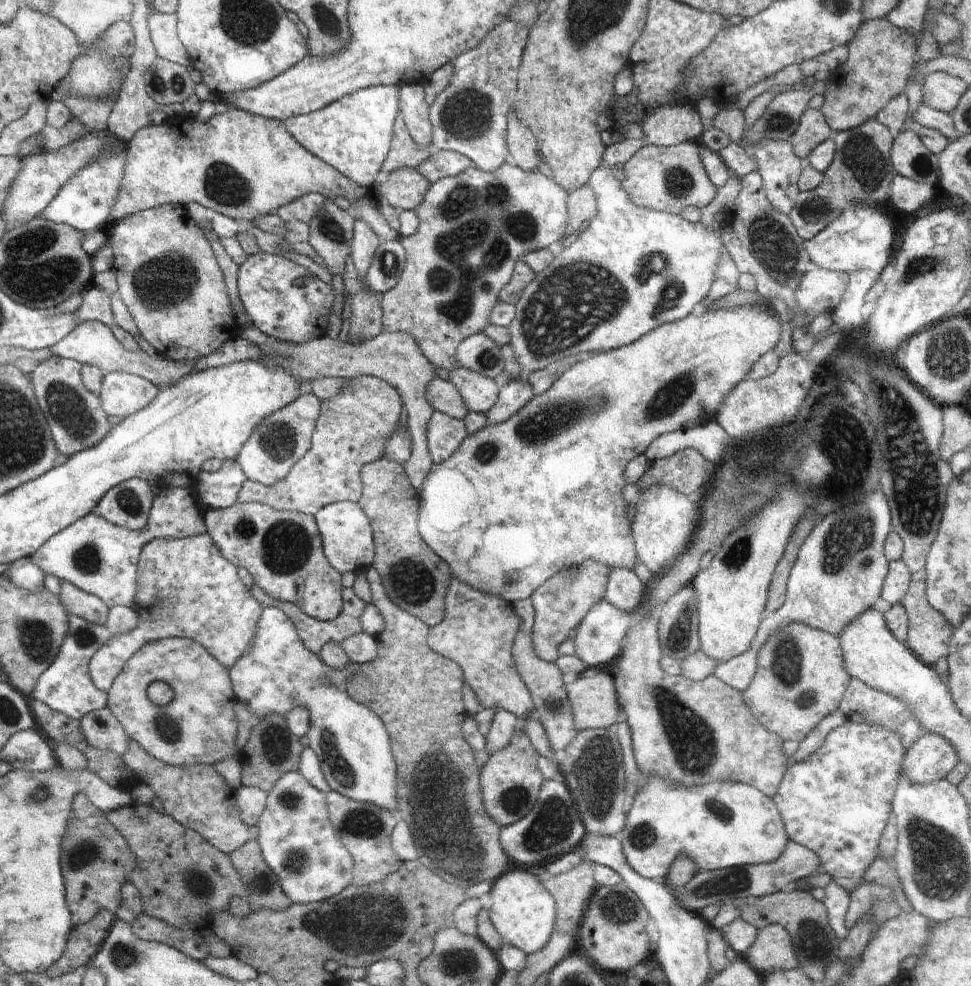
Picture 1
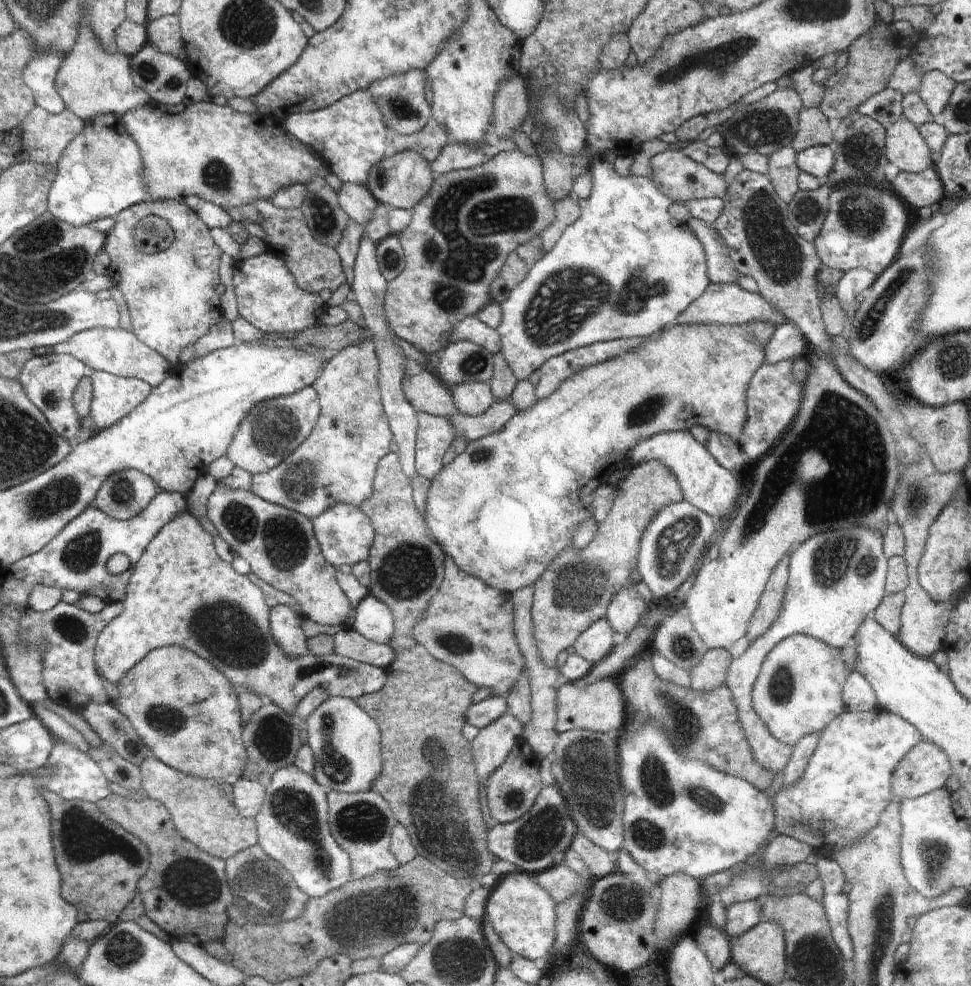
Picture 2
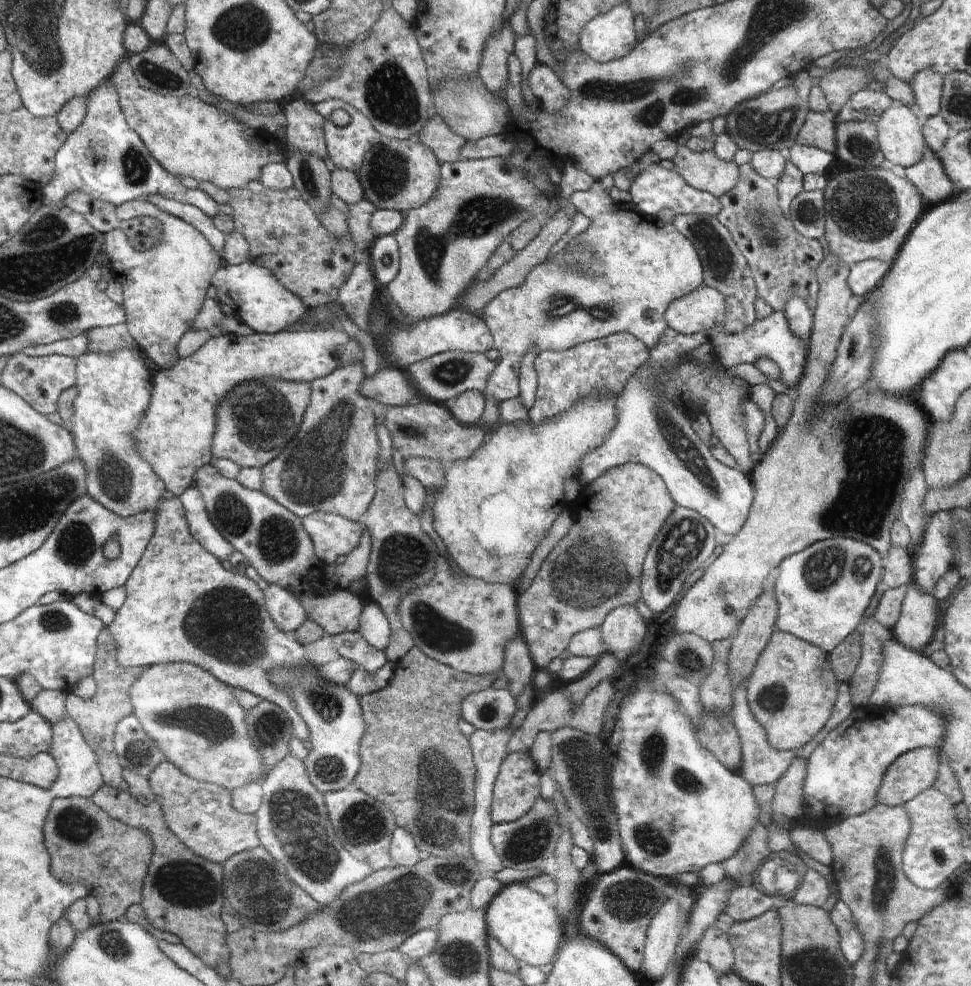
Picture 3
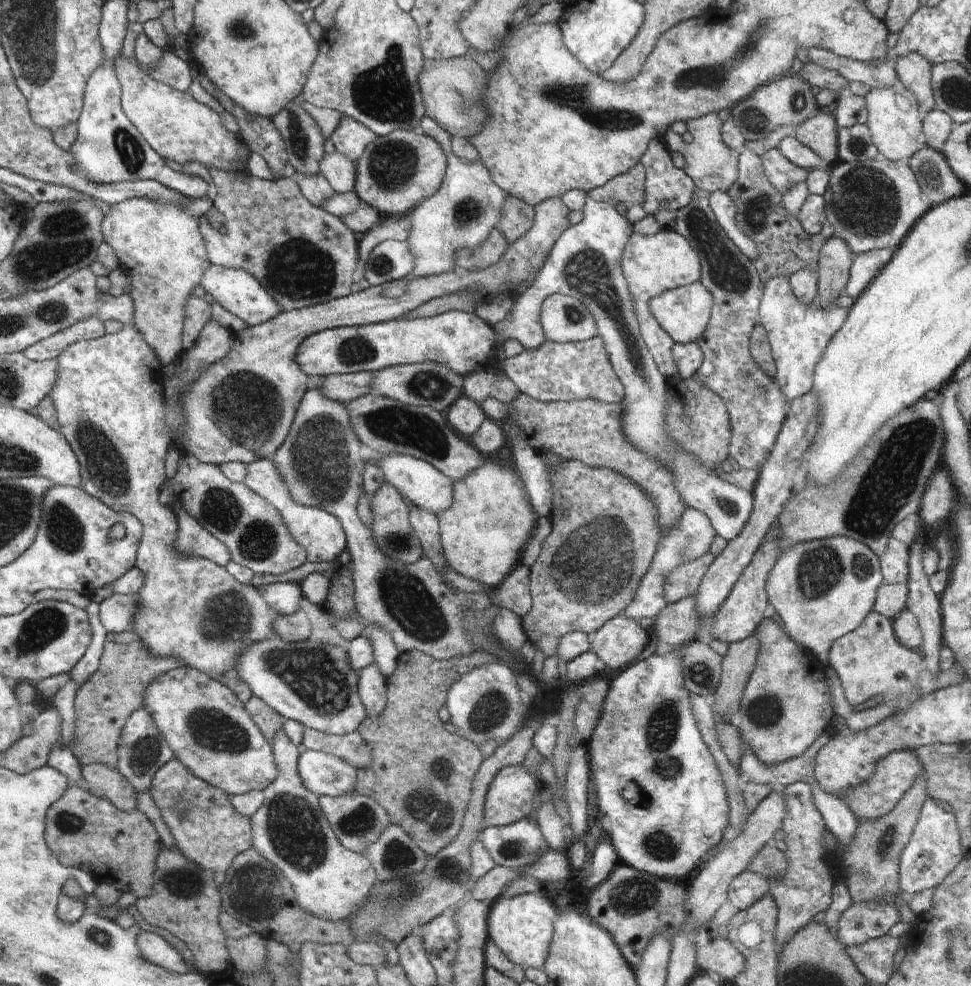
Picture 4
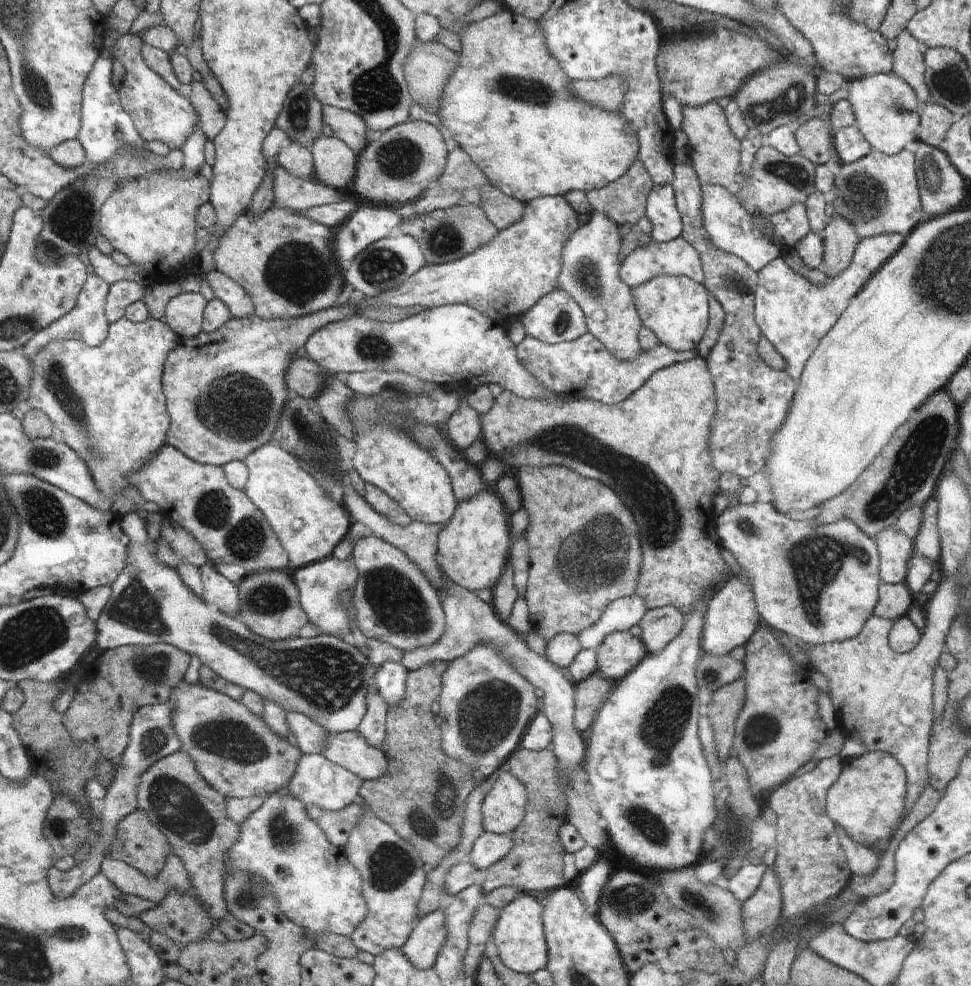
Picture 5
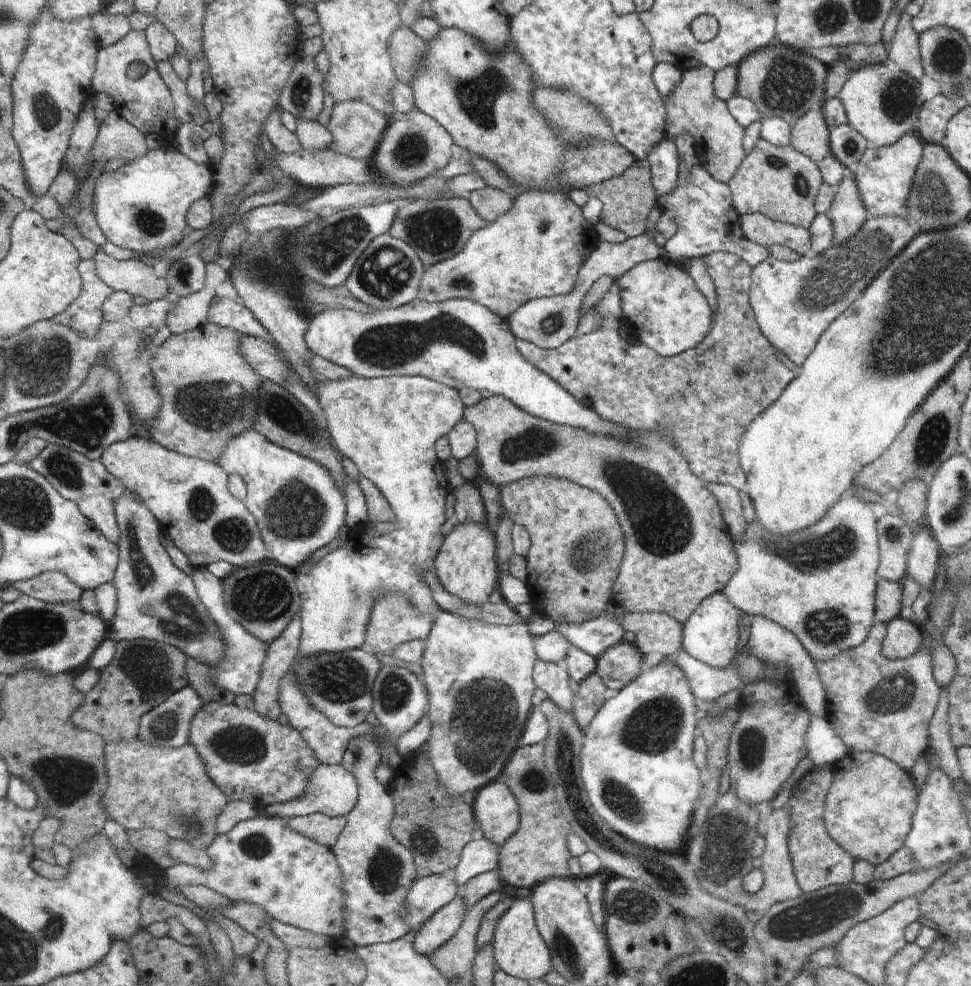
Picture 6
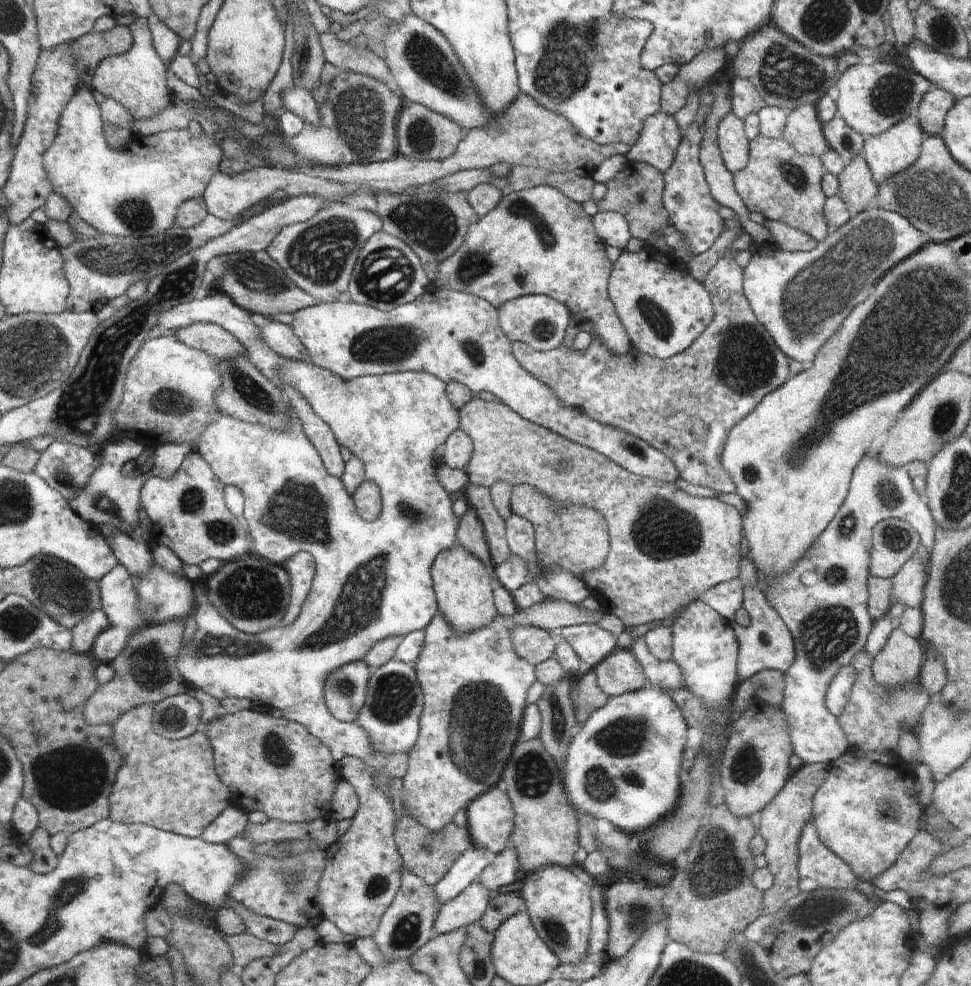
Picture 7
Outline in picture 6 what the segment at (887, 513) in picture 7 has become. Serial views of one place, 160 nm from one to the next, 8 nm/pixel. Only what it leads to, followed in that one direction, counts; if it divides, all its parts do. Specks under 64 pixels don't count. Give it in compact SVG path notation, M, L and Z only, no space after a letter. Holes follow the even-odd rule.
M855 494L846 499L840 500L833 508L826 514L818 524L814 524L812 528L806 528L804 532L794 532L790 536L778 536L774 538L774 534L768 534L762 530L760 522L754 519L750 524L745 524L746 530L744 530L744 536L742 540L733 540L734 550L738 554L738 571L728 580L726 587L722 590L722 596L728 598L728 602L738 608L740 612L745 615L761 615L774 620L777 624L780 624L782 628L786 628L791 634L796 636L796 639L804 646L804 650L808 652L811 660L814 662L830 662L832 658L836 658L838 654L846 652L846 650L852 650L856 646L860 646L862 642L866 641L868 634L872 626L875 624L875 593L876 582L879 577L876 572L879 564L879 548L878 548L878 536L876 522L877 518L874 516L874 512L870 507L870 501L874 501L874 498L870 496L865 497L861 494ZM808 712L808 730L804 734L804 744L808 752L807 757L812 760L814 768L833 766L849 753L844 742L829 724L829 719L818 718L810 712Z

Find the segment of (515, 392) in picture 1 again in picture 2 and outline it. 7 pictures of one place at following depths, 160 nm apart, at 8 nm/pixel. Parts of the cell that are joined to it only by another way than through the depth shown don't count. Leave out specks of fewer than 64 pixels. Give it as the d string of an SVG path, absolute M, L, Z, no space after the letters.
M508 398L495 400L482 414L476 416L458 412L446 418L451 420L456 435L464 434L470 441L475 441L502 430L516 413L516 407Z

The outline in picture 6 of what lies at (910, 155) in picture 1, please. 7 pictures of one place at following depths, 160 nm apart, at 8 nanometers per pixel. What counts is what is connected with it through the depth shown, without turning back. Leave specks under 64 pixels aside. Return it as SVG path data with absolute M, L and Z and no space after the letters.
M889 59L883 64L862 66L852 71L836 98L844 106L845 122L877 148L890 146L904 134L913 132L914 124L919 120L920 108L925 102L920 84Z

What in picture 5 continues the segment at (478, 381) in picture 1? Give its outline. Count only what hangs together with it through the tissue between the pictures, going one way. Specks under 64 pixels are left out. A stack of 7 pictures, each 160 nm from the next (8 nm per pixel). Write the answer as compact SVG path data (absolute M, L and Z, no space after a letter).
M467 404L458 408L450 416L444 430L452 446L460 452L470 448L474 442L481 440L482 430L480 422L478 422L478 413Z

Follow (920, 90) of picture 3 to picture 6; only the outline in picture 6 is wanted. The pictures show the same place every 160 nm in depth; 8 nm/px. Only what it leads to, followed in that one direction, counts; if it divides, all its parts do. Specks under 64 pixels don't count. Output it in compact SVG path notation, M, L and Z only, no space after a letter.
M905 11L900 12L900 20L894 38L892 48L887 55L905 74L920 83L924 78L924 68L919 54L918 34L912 27L913 17Z

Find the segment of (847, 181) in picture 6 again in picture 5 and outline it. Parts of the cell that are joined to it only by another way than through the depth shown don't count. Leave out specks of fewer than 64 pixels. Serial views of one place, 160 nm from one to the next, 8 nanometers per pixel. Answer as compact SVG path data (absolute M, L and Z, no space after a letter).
M834 214L821 233L824 240L822 269L827 278L836 278L846 266L850 266L859 239L854 224Z

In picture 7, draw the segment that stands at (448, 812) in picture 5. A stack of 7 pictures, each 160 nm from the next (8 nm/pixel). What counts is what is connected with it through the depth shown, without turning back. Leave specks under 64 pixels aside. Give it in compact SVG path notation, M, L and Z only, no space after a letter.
M406 808L402 818L396 822L393 836L403 866L414 876L422 878L422 882L430 887L434 887L442 880L454 866L454 862L472 846L468 828L460 828L452 822L448 828L444 826L444 830L440 830L438 834L428 834L424 826L420 826L418 822L414 822L414 818L410 818L410 812Z

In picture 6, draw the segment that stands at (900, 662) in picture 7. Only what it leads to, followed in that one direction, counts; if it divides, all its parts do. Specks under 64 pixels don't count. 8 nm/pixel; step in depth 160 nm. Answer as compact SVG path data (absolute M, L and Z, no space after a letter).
M896 618L886 626L882 642L882 656L886 660L902 660L918 654L923 642L923 631L904 618Z

